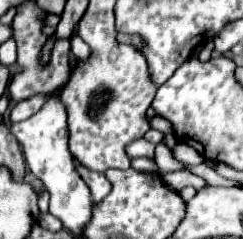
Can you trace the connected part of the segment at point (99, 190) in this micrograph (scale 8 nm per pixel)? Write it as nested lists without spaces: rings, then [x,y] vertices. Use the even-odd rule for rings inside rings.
[[[73,159],[73,163],[77,165],[77,173],[81,173],[81,179],[91,187],[91,197],[93,197],[93,201],[101,201],[101,197],[105,197],[105,193],[111,191],[109,181],[105,179],[105,175],[103,175],[103,173],[97,173],[97,171],[89,171],[89,169],[83,167],[77,159]]]

